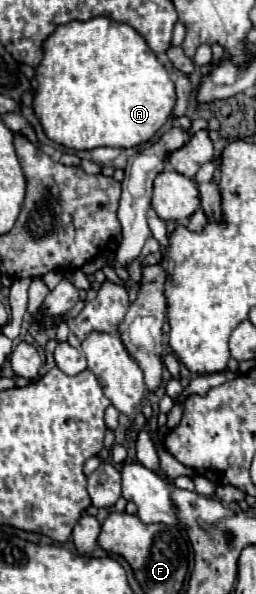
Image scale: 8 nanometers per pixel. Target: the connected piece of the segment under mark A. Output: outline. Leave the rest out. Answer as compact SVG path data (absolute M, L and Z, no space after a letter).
M98 16L98 18L86 20L86 22L68 22L68 24L58 26L48 36L48 40L44 42L44 58L42 58L40 66L36 68L36 80L38 80L38 90L36 90L36 96L34 96L34 110L36 110L36 116L40 118L40 124L46 132L46 136L52 142L58 142L58 144L62 144L66 148L72 148L72 150L92 150L92 148L98 148L98 146L110 146L110 148L140 146L140 144L148 142L168 122L170 112L172 112L174 102L176 102L174 82L170 80L170 74L168 74L166 66L162 62L158 62L156 54L148 48L146 40L132 26L120 24L120 22L116 22L112 18L106 18L106 16Z

